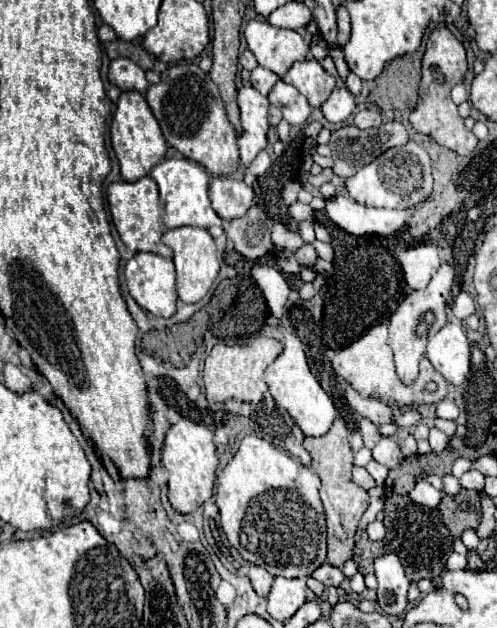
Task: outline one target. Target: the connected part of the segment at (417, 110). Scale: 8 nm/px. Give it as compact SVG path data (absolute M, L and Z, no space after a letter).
M445 26L435 28L427 40L423 56L423 76L419 84L419 100L409 114L409 124L419 132L429 136L433 142L457 152L459 156L469 156L477 146L477 136L465 128L457 106L451 100L451 88L463 80L467 72L467 50Z

